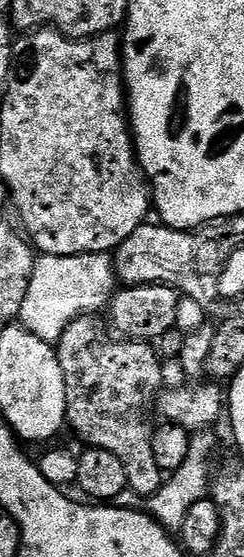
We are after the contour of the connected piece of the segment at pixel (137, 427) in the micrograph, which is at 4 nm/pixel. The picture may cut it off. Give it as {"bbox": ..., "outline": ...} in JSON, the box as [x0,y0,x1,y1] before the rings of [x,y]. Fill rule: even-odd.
{"bbox":[55,315,166,497],"outline":[[[80,315],[75,321],[71,321],[71,325],[67,325],[65,331],[60,332],[58,339],[61,340],[56,340],[55,350],[57,360],[59,361],[59,365],[63,365],[63,381],[67,381],[67,413],[65,414],[65,421],[68,430],[70,432],[73,430],[74,433],[85,442],[85,445],[88,445],[90,448],[98,447],[107,453],[115,453],[115,457],[119,457],[119,461],[123,461],[123,469],[127,469],[129,491],[132,492],[132,494],[141,495],[140,497],[148,497],[155,494],[163,482],[163,472],[159,469],[159,465],[155,463],[155,453],[151,453],[151,441],[153,440],[155,427],[154,424],[145,423],[145,418],[148,417],[149,411],[151,415],[151,408],[156,404],[163,388],[166,386],[165,375],[161,372],[163,359],[161,355],[158,354],[158,348],[145,341],[116,341],[117,343],[108,343],[108,341],[105,340],[106,328],[103,326],[103,323],[102,327],[103,328],[101,328],[101,323],[97,320],[97,317],[93,315]]]}

